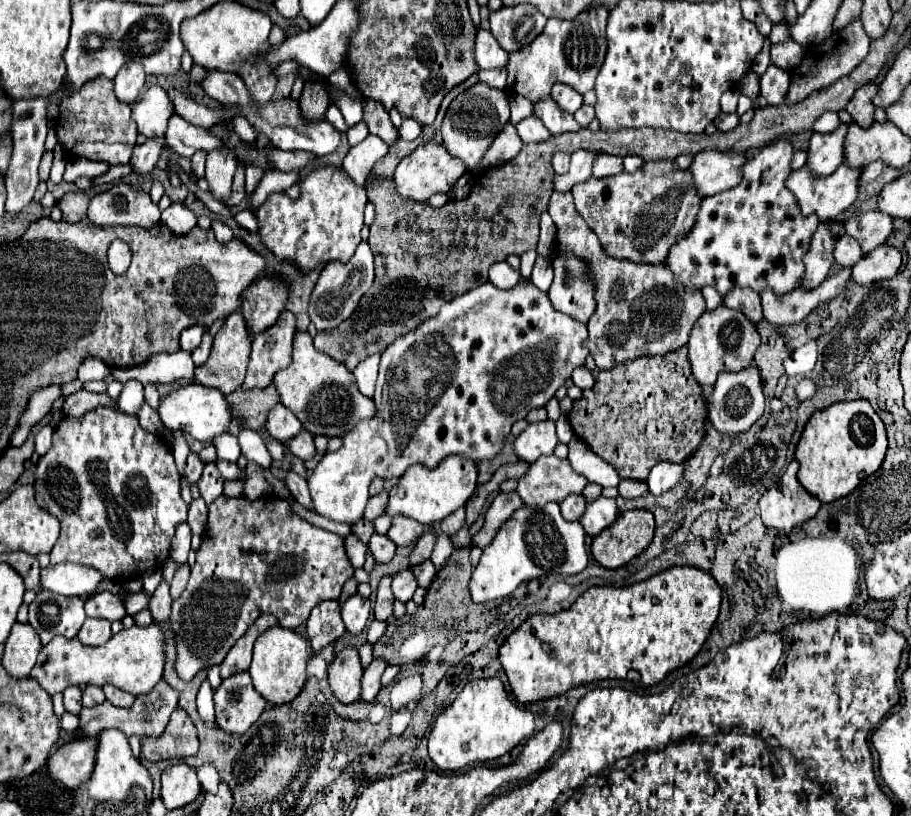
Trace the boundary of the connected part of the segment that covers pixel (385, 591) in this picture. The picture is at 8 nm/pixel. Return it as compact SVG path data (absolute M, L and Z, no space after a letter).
M384 576L378 584L376 590L376 604L374 604L374 616L376 620L388 620L392 616L394 608L394 594L392 594L392 578L394 576Z

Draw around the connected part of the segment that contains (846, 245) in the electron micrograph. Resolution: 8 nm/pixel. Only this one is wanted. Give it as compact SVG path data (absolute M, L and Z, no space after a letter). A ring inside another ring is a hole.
M842 234L842 236L836 240L834 258L836 258L836 262L838 262L842 268L854 268L854 266L864 258L864 252L862 252L860 244L858 244L852 236Z

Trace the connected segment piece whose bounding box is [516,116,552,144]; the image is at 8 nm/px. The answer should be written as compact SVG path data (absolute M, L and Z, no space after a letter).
M530 116L530 118L524 118L518 126L516 126L518 132L526 132L526 144L530 142L546 142L552 134L548 132L548 128L536 118L536 116Z

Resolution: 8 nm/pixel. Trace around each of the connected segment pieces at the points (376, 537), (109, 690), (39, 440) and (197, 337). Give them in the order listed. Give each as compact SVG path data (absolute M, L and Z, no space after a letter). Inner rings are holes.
M372 534L368 548L370 548L376 564L390 562L394 556L394 550L396 550L396 546L392 546L392 540L388 536L380 536L380 534Z
M106 684L102 690L104 690L104 694L106 694L106 700L112 702L114 706L124 706L124 708L128 708L128 706L132 706L132 702L134 702L134 696L132 696L132 694L128 694L128 692L124 692L124 690L116 688L116 686Z
M46 424L40 432L38 432L38 436L36 436L36 452L40 454L40 456L44 456L50 448L52 448L52 434L54 434L54 428L50 426L50 424Z
M190 326L188 330L184 330L184 334L180 334L180 346L186 352L192 352L194 348L198 348L198 344L202 342L206 328L204 326Z

